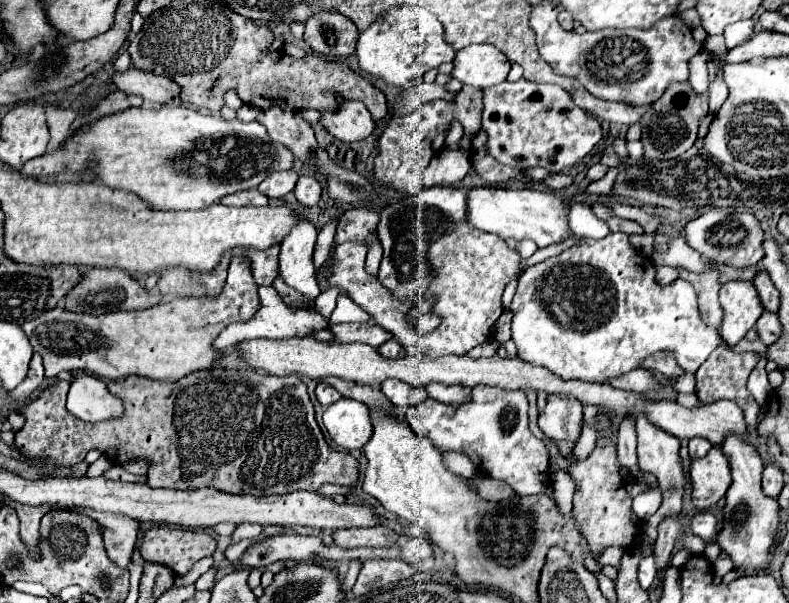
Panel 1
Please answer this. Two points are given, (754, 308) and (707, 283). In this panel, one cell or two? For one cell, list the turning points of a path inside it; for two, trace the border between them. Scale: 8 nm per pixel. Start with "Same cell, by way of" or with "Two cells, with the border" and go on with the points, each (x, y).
Two cells, with the border (718, 327), (722, 325), (724, 315), (719, 301), (719, 291), (721, 290), (722, 284)

